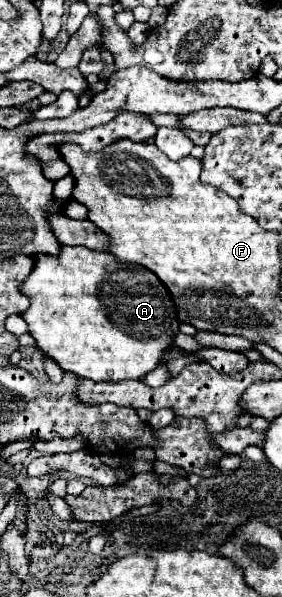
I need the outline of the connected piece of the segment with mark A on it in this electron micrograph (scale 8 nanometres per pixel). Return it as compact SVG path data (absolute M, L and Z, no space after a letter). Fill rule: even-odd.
M61 247L61 253L57 257L37 255L35 257L35 267L33 267L31 275L23 281L21 291L31 299L31 307L23 313L23 319L27 321L29 333L35 337L37 347L45 355L55 359L63 371L71 371L81 379L91 379L91 381L131 381L131 379L135 379L135 381L141 381L149 371L153 371L163 361L167 349L173 345L173 339L179 333L177 307L175 307L167 287L159 281L159 277L155 273L151 273L149 269L141 267L141 265L119 261L111 253L99 253L99 251L91 251L91 249L85 249L85 247Z

